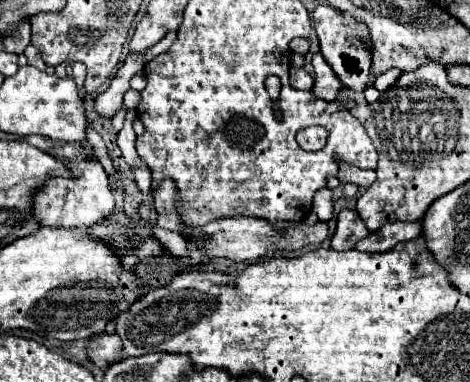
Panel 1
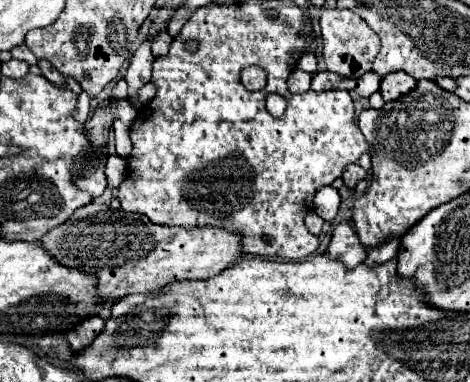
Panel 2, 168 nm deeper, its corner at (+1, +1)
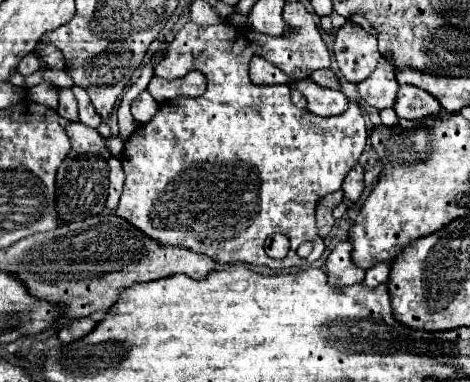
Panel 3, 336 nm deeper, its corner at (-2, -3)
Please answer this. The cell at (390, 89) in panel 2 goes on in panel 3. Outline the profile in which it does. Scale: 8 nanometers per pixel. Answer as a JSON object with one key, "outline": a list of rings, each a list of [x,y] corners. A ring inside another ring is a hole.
{"outline":[[[401,85],[399,91],[399,103],[395,103],[395,113],[401,119],[425,119],[425,117],[435,117],[441,113],[439,103],[435,101],[435,97],[431,97],[429,93],[421,91],[419,87],[413,85]]]}

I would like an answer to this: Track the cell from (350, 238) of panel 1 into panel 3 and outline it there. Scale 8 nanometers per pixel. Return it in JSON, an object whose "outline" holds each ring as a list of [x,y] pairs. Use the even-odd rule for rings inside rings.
{"outline":[[[341,241],[327,257],[325,263],[325,273],[331,281],[331,285],[355,285],[359,281],[363,281],[365,271],[361,267],[357,267],[351,259],[351,243],[349,241]]]}

